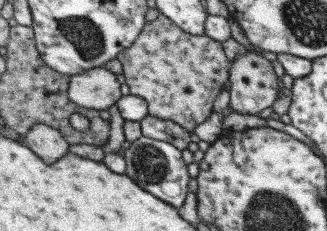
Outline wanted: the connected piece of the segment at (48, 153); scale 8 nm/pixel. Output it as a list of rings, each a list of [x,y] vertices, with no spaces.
[[[35,124],[29,131],[20,136],[33,154],[44,164],[54,164],[66,155],[69,144],[55,128],[45,124]]]

